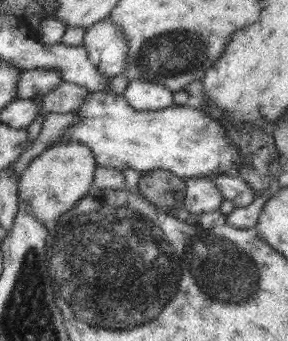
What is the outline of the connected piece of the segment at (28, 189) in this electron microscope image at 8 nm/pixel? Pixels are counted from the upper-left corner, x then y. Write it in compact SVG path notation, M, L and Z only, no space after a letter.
M77 141L55 143L46 147L33 160L18 178L19 208L23 206L31 215L46 225L46 228L55 224L59 216L71 211L79 200L91 191L94 184L94 172L97 167L91 149Z

